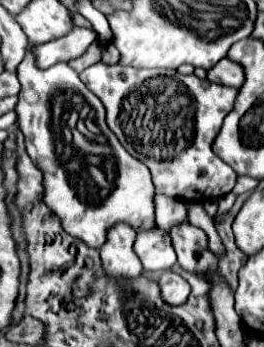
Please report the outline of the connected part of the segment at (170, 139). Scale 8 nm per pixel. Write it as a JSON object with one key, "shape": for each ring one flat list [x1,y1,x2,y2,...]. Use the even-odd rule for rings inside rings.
{"shape":[[94,63,86,71,80,73,80,79,86,87,100,97,106,107,106,123,124,149,142,161,150,173,156,187,156,193,174,197,174,199,188,199,188,201,202,201,202,199,220,199,222,195,230,193,236,183,236,173,230,165,218,159,212,153,212,141,220,131,222,119,230,113,238,89,216,85,208,79,198,79,192,75,182,75,176,69,136,69,136,67,122,67,122,65,106,65]]}

